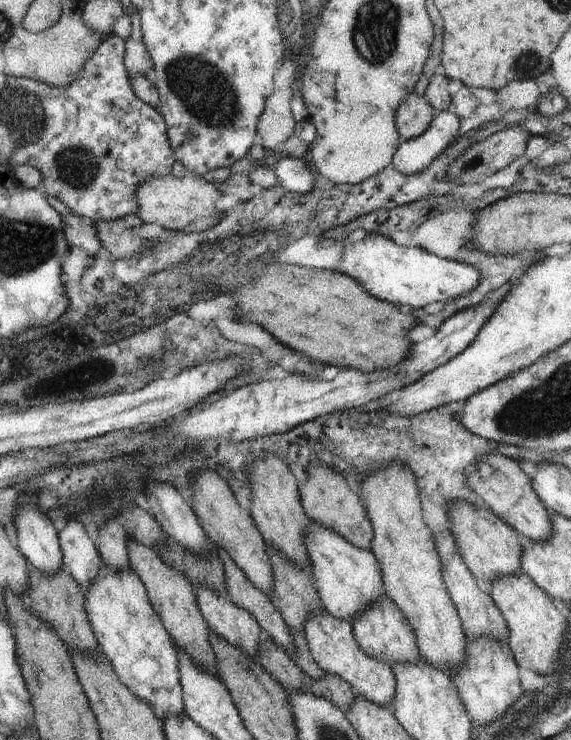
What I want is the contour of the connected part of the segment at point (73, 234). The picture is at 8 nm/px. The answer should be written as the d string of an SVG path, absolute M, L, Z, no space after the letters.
M73 213L62 214L60 220L62 220L62 226L64 226L64 238L66 238L69 247L78 247L90 257L97 256L102 244L98 240L91 222L87 222Z

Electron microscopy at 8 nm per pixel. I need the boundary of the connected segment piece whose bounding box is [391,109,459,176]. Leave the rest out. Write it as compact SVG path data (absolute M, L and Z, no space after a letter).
M452 109L436 112L424 134L401 141L394 153L392 166L402 176L426 170L442 154L442 150L457 137L458 128L458 117Z

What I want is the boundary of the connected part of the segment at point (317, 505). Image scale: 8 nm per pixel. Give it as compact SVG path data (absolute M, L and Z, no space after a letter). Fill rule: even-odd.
M322 460L310 462L310 466L304 470L304 473L307 474L307 478L301 486L297 487L301 505L309 518L316 524L322 524L324 528L338 532L338 536L342 536L356 548L369 550L374 536L372 524L368 520L361 497L349 487L344 476L334 472L334 468L328 468L328 464L324 464Z

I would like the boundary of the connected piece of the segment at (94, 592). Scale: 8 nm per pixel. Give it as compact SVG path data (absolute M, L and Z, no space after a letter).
M104 564L96 580L85 590L85 597L84 608L100 652L108 658L122 684L134 696L138 696L138 700L150 704L160 719L183 716L185 712L175 642L154 612L147 590L134 570L126 568L114 572L108 564Z

